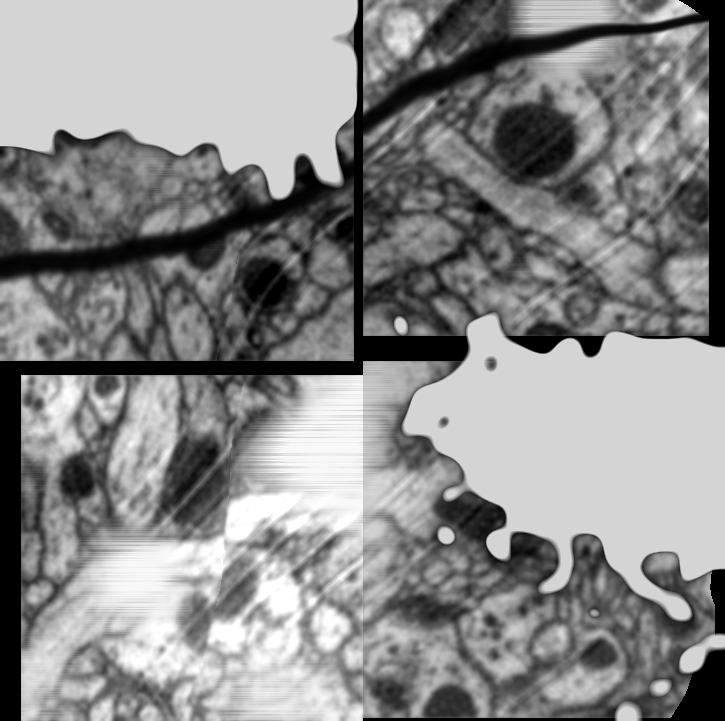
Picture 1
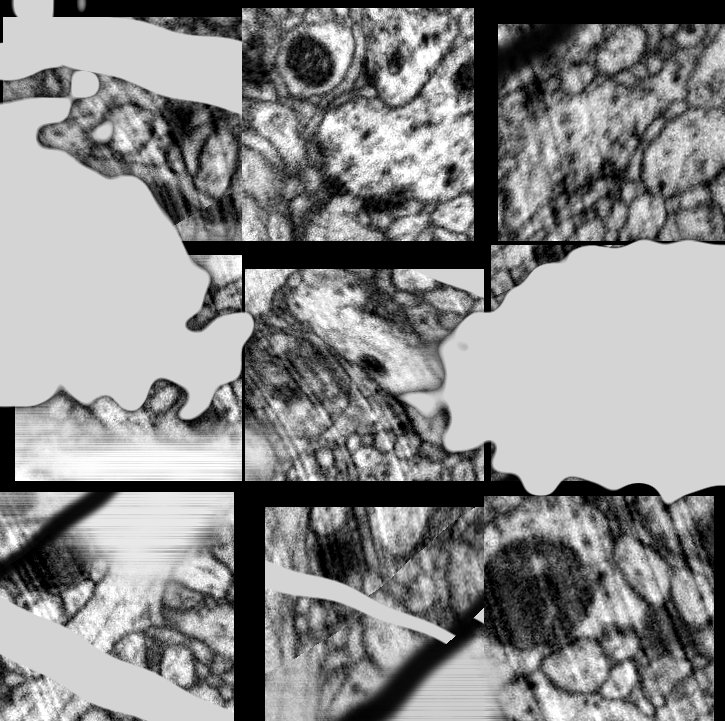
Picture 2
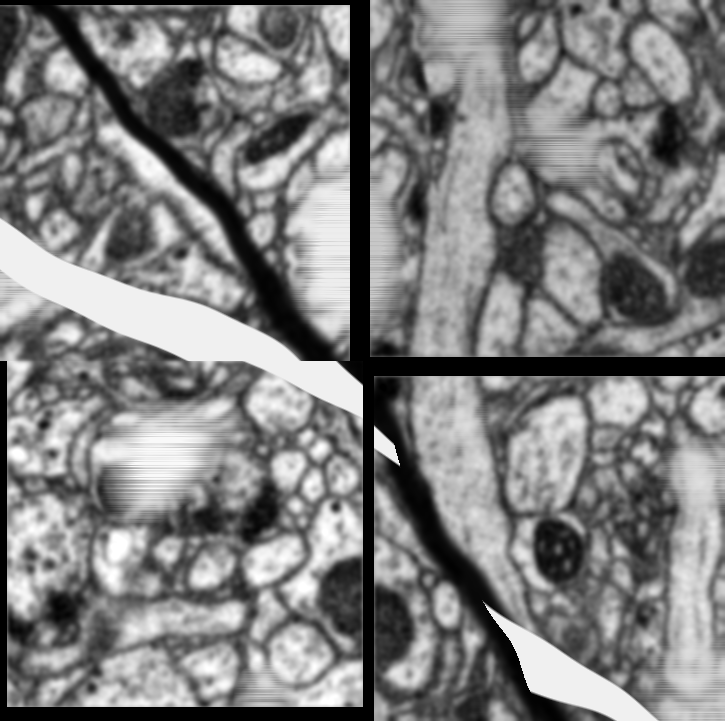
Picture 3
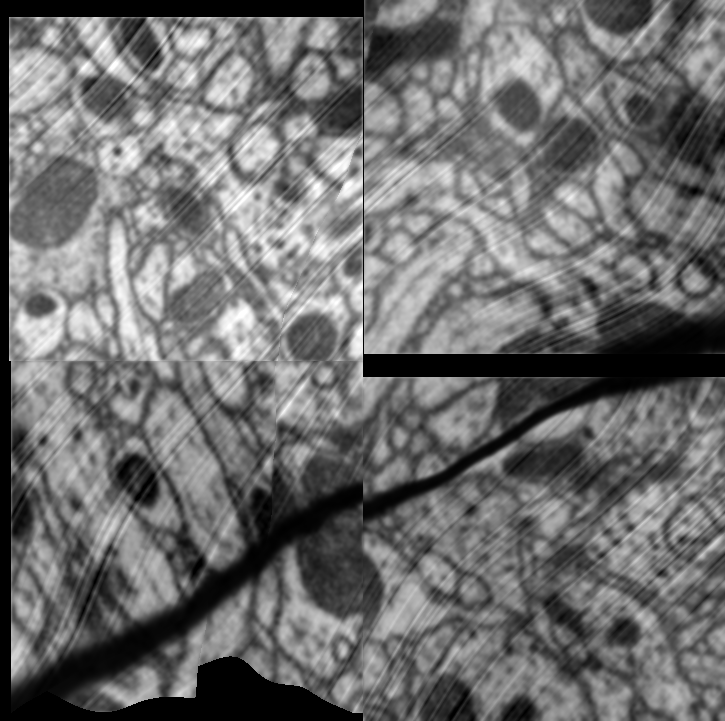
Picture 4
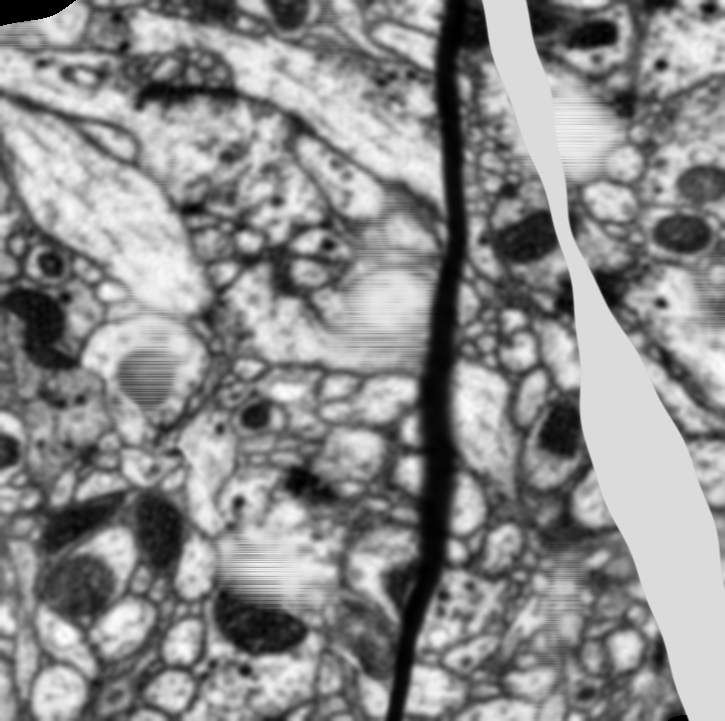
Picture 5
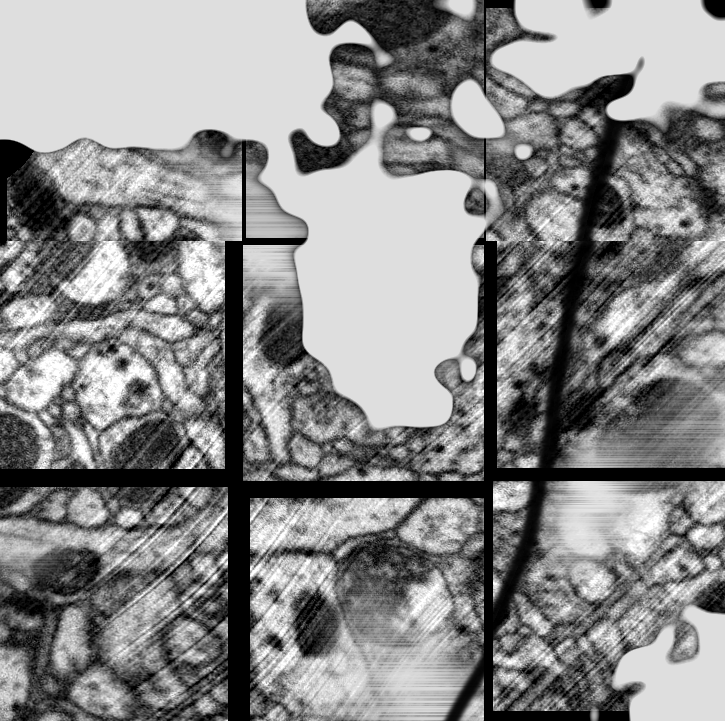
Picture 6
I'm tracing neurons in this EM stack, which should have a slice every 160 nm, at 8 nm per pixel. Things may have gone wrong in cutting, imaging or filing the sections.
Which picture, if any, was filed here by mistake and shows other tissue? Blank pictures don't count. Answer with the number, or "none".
none

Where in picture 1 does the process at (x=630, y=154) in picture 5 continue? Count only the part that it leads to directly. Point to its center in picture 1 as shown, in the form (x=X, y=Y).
(x=359, y=656)

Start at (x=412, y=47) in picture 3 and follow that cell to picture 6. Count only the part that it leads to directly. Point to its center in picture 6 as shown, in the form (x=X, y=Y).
(x=159, y=225)

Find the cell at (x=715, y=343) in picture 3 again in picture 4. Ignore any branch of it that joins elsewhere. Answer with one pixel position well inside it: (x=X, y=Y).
(x=85, y=325)

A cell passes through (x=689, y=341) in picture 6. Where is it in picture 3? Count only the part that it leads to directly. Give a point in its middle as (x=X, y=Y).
(x=445, y=601)

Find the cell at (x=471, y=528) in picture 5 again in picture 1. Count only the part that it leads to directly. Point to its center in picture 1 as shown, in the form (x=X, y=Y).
(x=193, y=338)

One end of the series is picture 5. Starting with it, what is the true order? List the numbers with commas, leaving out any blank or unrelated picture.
5, 1, 4, 6, 2, 3

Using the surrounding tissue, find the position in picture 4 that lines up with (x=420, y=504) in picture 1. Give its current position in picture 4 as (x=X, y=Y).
(x=486, y=465)

